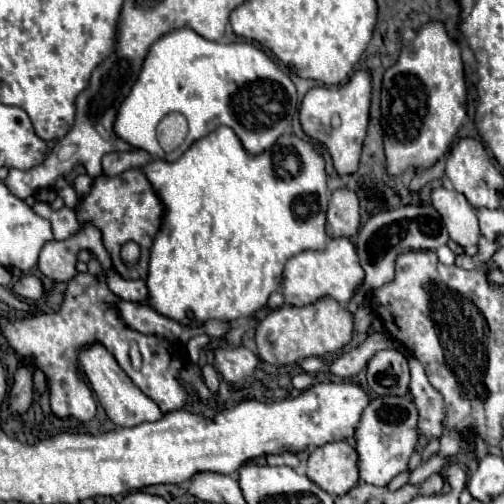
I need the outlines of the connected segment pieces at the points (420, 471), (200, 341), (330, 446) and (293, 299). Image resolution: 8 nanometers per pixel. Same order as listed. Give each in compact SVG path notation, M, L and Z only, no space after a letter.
M433 455L429 461L421 463L421 465L409 475L409 481L407 481L407 483L411 483L411 485L415 485L415 483L423 483L423 479L427 479L429 475L433 475L433 473L441 473L441 471L445 469L445 465L447 465L447 459L445 459L445 457L441 457L441 455Z
M201 334L193 337L187 343L187 354L192 364L196 365L198 363L201 349L207 346L210 343L210 340L209 336Z
M327 443L309 455L307 477L329 495L345 495L359 481L357 451L351 443Z
M347 237L331 239L321 251L303 251L291 257L283 269L283 297L289 305L309 305L323 295L337 299L339 303L347 303L353 295L353 289L363 281L365 273L359 265L353 243Z

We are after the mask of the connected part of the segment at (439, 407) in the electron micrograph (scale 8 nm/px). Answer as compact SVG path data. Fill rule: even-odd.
M415 357L409 359L409 369L411 369L409 391L419 409L419 435L439 437L443 433L443 417L445 417L443 397L439 395L439 391L431 387L423 371L423 365Z

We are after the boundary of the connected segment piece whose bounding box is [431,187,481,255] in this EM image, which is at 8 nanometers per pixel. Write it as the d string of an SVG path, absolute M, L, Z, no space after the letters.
M437 187L431 189L431 205L443 217L449 237L461 247L465 247L467 255L473 255L477 251L477 241L481 233L479 233L477 213L467 203L467 199L455 189Z

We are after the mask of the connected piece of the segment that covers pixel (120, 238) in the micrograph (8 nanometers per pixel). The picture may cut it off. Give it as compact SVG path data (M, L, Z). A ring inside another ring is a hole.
M129 169L123 175L117 177L105 177L99 175L91 187L91 193L81 199L77 209L79 223L93 223L103 233L103 245L109 251L113 259L115 271L123 279L145 279L147 277L147 265L149 265L149 249L153 245L155 233L159 231L161 217L163 217L163 205L153 191L149 179L141 173L141 169ZM135 241L141 247L141 257L135 265L125 265L119 257L123 243Z

